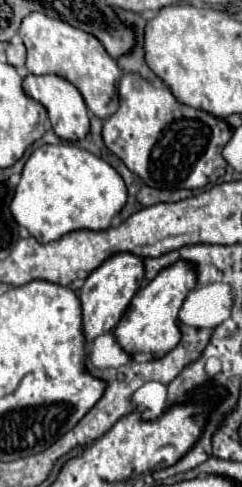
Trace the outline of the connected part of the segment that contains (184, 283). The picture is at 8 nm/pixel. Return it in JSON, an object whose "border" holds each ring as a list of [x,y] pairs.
{"border":[[[175,262],[169,268],[163,268],[155,280],[151,280],[145,288],[141,288],[131,304],[127,306],[127,312],[119,320],[119,324],[113,328],[113,336],[117,344],[129,354],[151,354],[153,358],[163,358],[167,352],[171,352],[179,340],[181,332],[177,326],[177,314],[185,300],[185,296],[195,288],[197,276],[195,268],[189,262]]]}

